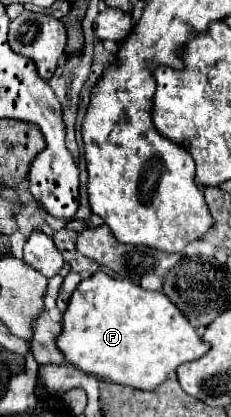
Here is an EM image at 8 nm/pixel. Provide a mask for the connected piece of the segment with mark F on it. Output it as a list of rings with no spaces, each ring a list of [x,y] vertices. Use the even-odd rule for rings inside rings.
[[[98,271],[82,279],[72,293],[58,347],[66,361],[98,379],[134,389],[156,389],[178,365],[208,353],[210,343],[202,341],[196,329],[164,293],[148,291],[132,281],[114,279]]]

